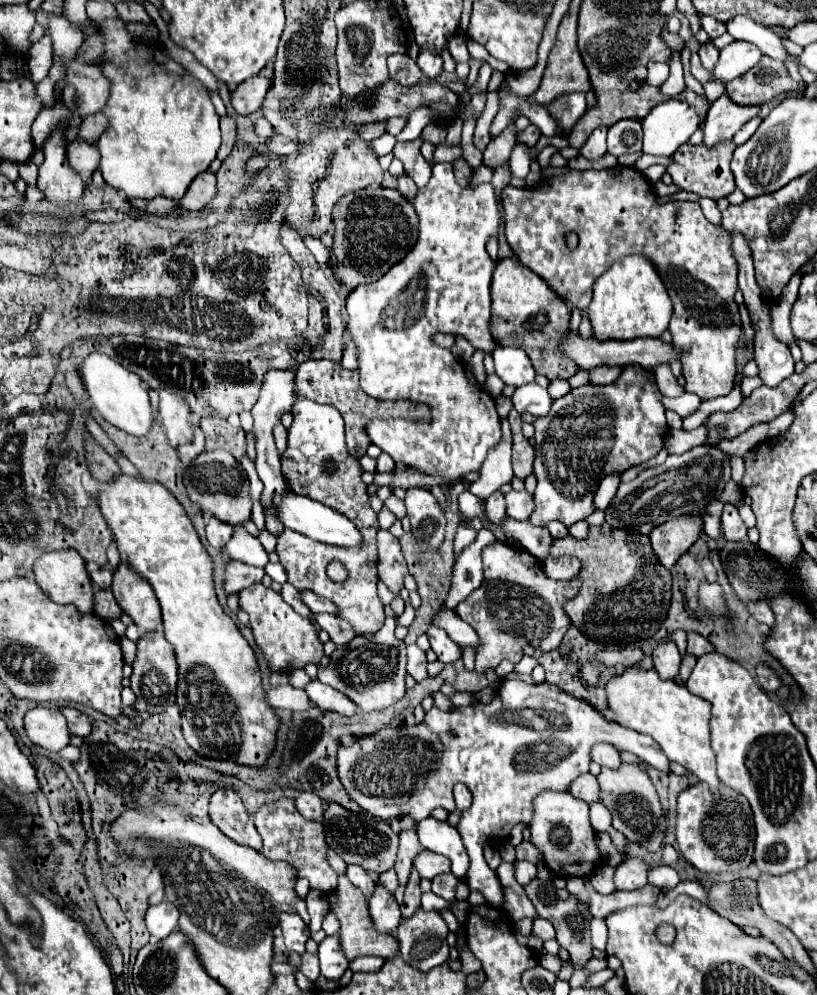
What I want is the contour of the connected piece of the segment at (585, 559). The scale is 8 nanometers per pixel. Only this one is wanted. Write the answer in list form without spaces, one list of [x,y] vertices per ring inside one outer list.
[[[594,526],[584,540],[576,540],[574,536],[556,538],[550,556],[574,556],[582,562],[580,572],[574,576],[574,580],[580,582],[580,592],[564,602],[564,612],[590,640],[614,646],[632,644],[654,636],[664,622],[672,596],[672,578],[656,560],[648,536],[620,530],[604,536],[600,528]]]

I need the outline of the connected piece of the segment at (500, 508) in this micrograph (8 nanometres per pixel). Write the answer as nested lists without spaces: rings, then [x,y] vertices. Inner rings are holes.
[[[496,490],[494,494],[490,494],[484,502],[486,506],[486,518],[488,520],[502,520],[506,516],[506,508],[504,508],[504,494],[500,490]]]

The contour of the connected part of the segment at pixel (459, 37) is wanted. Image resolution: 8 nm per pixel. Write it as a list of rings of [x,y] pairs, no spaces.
[[[454,34],[450,40],[448,40],[448,50],[452,54],[452,58],[456,62],[470,62],[470,54],[466,50],[466,42],[464,42],[464,34]]]

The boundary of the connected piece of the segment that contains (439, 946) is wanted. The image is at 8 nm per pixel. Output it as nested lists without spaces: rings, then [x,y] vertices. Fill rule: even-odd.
[[[420,908],[420,912],[416,912],[416,916],[412,916],[410,920],[402,920],[396,936],[398,936],[398,958],[402,958],[406,964],[410,964],[412,968],[420,970],[420,972],[428,972],[432,970],[436,964],[444,964],[448,962],[448,942],[446,942],[446,934],[448,934],[448,926],[442,920],[438,910],[426,912]]]

